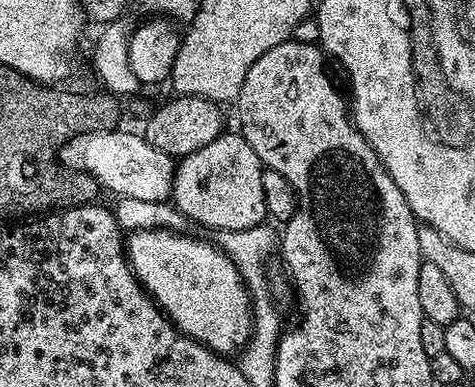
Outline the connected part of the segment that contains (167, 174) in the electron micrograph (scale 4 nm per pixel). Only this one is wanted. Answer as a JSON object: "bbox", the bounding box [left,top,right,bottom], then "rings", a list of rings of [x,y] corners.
{"bbox":[58,133,176,201],"rings":[[[82,133],[67,141],[59,150],[58,160],[66,168],[89,173],[99,180],[100,186],[116,198],[128,197],[142,201],[167,201],[175,178],[176,162],[165,151],[157,151],[146,137],[135,133]]]}

